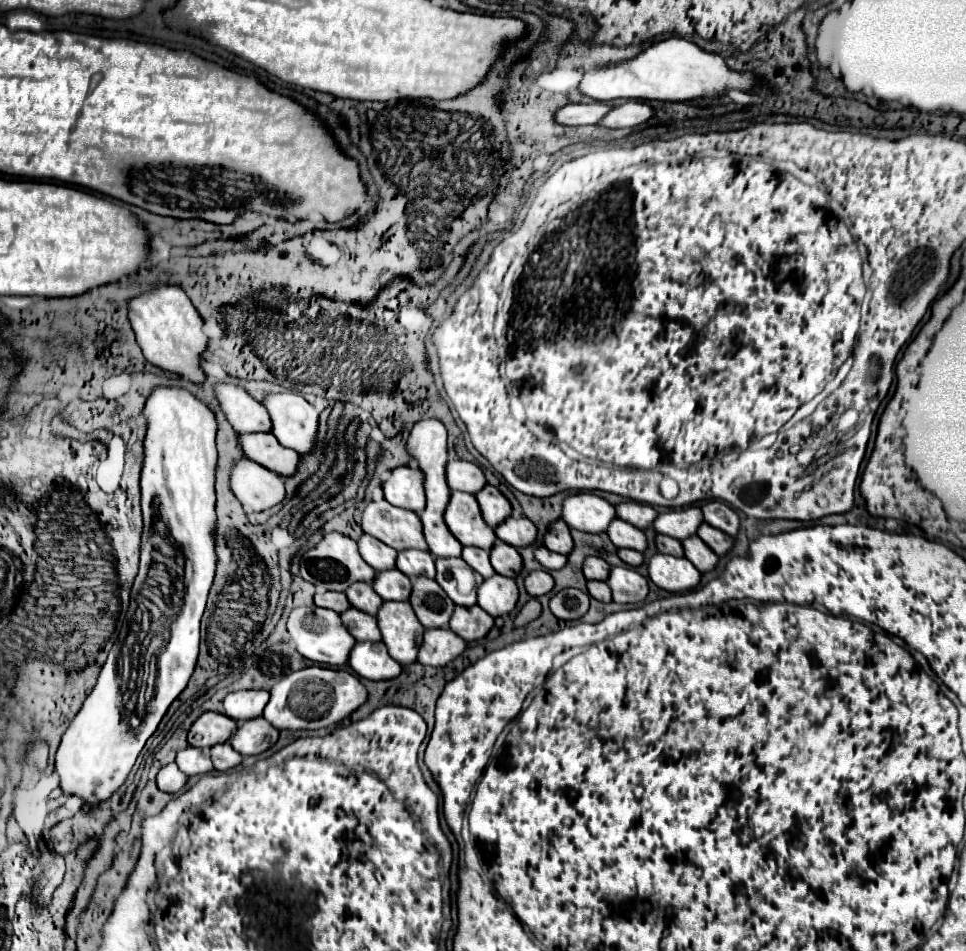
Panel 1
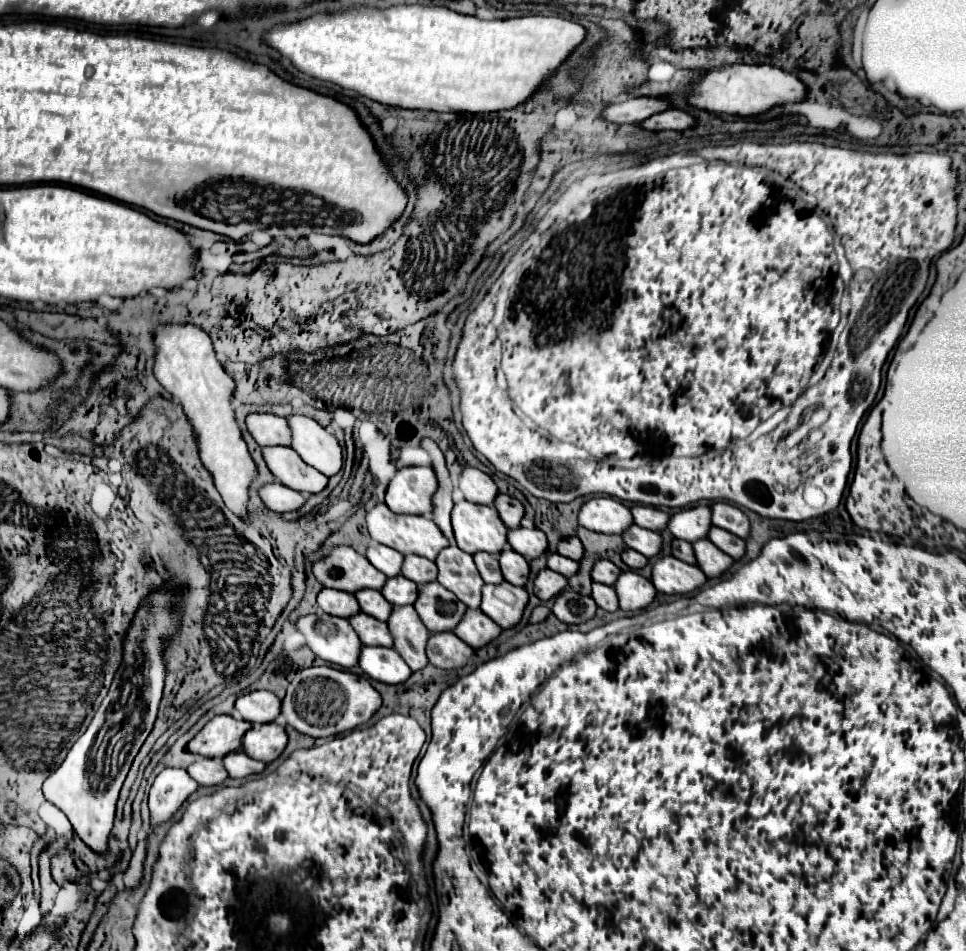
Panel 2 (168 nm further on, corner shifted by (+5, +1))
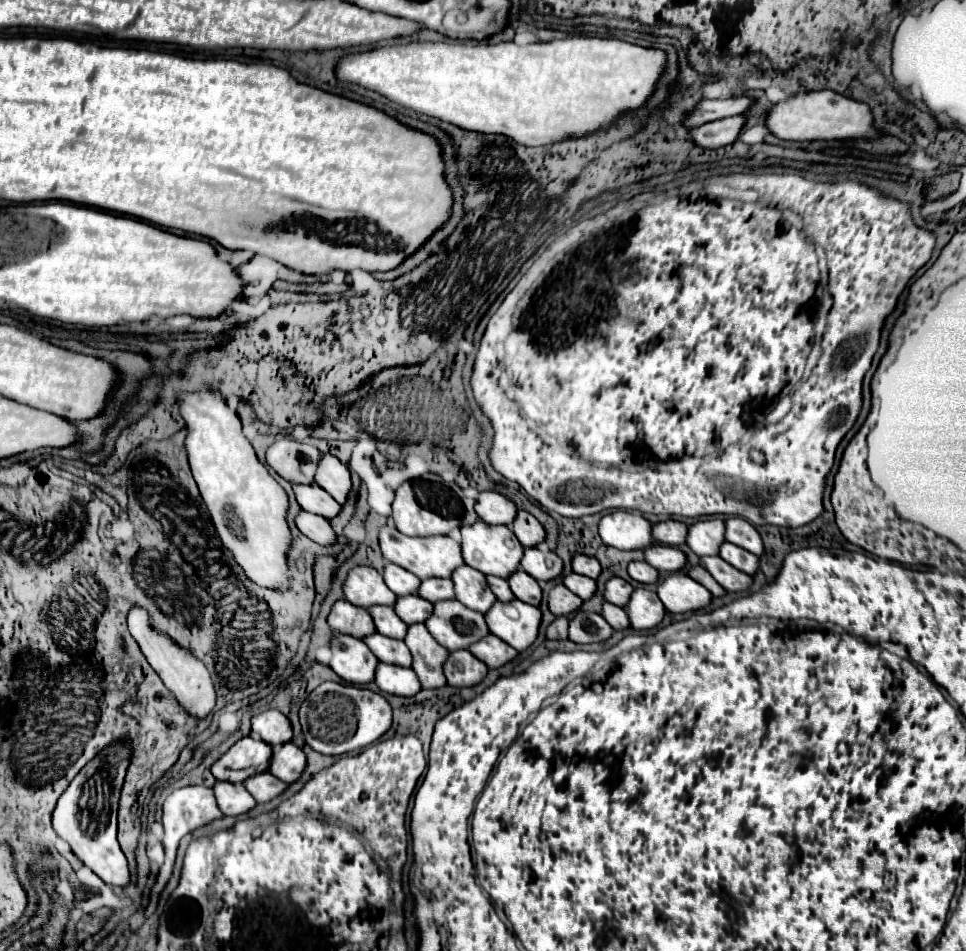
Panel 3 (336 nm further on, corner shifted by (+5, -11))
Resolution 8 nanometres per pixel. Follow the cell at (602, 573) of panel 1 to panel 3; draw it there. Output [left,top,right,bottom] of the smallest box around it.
[604,578,634,606]

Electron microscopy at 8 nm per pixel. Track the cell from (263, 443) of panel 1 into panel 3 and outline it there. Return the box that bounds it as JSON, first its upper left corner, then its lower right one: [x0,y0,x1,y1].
[292,484,342,520]

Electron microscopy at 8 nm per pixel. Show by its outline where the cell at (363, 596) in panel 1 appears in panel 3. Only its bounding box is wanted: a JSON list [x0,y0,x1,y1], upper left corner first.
[370,606,408,638]

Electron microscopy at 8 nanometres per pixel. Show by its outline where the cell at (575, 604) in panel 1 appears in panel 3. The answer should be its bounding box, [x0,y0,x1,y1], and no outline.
[570,612,614,644]

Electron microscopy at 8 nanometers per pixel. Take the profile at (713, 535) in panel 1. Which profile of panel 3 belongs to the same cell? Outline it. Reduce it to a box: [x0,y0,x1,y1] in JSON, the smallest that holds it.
[720,542,760,576]

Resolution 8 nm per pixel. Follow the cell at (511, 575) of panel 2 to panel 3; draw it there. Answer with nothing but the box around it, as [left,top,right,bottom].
[510,568,542,606]

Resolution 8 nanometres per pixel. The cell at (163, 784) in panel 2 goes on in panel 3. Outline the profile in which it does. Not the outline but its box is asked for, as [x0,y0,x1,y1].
[150,786,224,904]

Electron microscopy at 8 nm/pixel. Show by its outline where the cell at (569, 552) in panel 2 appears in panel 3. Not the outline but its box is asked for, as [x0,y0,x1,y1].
[572,556,602,578]

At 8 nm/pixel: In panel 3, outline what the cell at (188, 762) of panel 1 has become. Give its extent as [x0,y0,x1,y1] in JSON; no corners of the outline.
[214,782,256,816]

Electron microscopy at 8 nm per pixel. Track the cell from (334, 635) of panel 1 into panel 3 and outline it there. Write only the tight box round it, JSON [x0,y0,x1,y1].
[330,634,380,684]

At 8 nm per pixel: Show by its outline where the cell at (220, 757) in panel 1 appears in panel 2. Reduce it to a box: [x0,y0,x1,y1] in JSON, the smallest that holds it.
[222,752,266,778]

